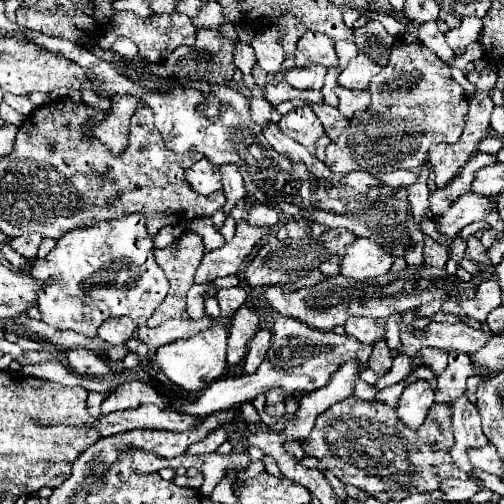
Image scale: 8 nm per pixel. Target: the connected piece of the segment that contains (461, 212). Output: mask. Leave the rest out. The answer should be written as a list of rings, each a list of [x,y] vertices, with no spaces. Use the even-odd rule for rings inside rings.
[[[466,193],[458,197],[458,201],[436,221],[436,227],[446,237],[454,237],[468,223],[484,221],[490,213],[494,213],[498,199],[500,199],[500,193],[498,195]]]

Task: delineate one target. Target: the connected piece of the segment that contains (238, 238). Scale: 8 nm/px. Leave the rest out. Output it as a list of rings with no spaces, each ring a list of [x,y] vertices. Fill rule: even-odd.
[[[240,221],[236,225],[236,235],[230,243],[222,245],[220,249],[214,251],[206,251],[194,281],[196,283],[210,283],[218,277],[226,277],[226,275],[236,275],[240,265],[244,263],[244,259],[252,253],[252,247],[260,243],[262,235],[266,235],[270,229],[264,227],[252,227],[248,225],[248,221]]]

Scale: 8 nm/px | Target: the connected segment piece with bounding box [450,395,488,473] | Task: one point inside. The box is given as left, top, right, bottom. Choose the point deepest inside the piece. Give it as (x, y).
(468, 434)

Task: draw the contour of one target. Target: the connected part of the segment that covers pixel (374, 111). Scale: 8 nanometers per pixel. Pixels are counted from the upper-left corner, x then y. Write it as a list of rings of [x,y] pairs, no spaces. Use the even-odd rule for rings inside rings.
[[[398,37],[388,65],[370,81],[372,105],[350,119],[346,131],[328,145],[326,165],[334,173],[354,169],[368,173],[386,173],[408,169],[418,173],[428,159],[428,149],[434,143],[456,143],[464,129],[468,99],[464,89],[450,77],[448,65],[426,45],[408,43]],[[402,125],[402,129],[390,129]]]

